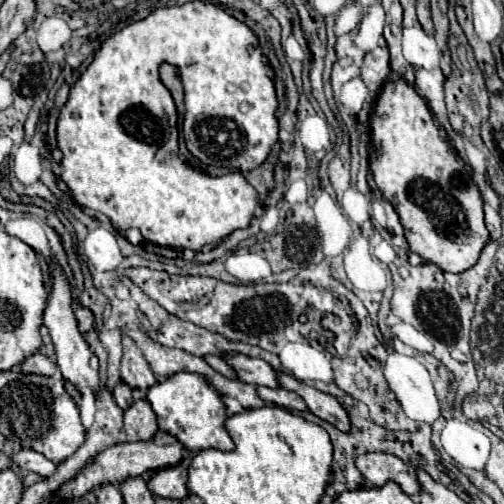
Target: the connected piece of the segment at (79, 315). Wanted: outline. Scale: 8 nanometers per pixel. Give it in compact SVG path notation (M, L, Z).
M78 306L76 308L76 320L80 324L80 332L82 334L86 334L94 326L94 314L92 314L92 310L88 310L84 306Z

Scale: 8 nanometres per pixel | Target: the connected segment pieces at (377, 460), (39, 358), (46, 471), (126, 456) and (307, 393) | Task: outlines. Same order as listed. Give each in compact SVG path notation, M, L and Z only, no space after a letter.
M368 452L356 460L358 470L372 486L384 486L386 482L396 482L410 496L420 494L420 482L416 476L416 468L412 462L404 462L402 458L388 452Z
M34 352L30 358L26 358L22 364L20 364L22 372L26 374L44 374L44 376L52 376L58 366L54 362L54 358L42 354L42 352Z
M20 450L14 456L14 462L20 466L22 472L36 472L40 476L50 476L56 472L56 462L48 460L44 454L36 450Z
M162 430L156 432L156 436L152 440L146 442L124 442L124 444L114 444L110 448L106 448L104 452L98 454L98 458L88 464L74 480L66 482L60 490L58 490L58 498L76 498L76 496L84 496L90 488L106 484L106 482L120 482L128 476L154 476L158 470L168 468L168 466L176 466L180 464L184 458L188 458L190 452L178 442L178 438L174 438L172 434L166 434Z
M276 370L276 374L278 374L280 386L286 388L286 390L296 392L298 396L302 396L304 402L306 402L306 406L308 406L308 410L310 410L312 414L320 416L322 420L330 422L332 426L336 426L336 428L342 430L342 432L346 432L346 430L350 428L350 418L348 418L346 410L338 404L338 400L336 400L334 396L324 394L324 392L320 392L320 390L316 390L316 388L304 384L304 382L296 380L294 376L282 372L282 370Z

